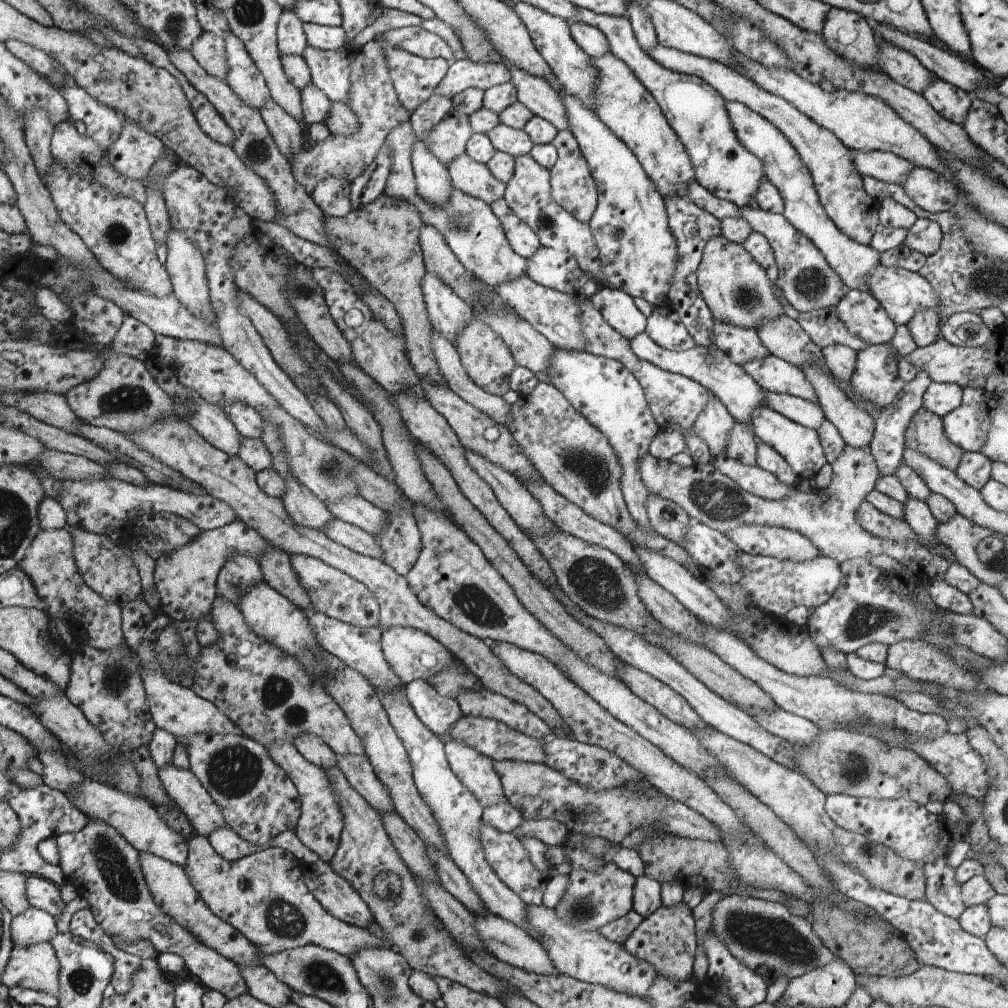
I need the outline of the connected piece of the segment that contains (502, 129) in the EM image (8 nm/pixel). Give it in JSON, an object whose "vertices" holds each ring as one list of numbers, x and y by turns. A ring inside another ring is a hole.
{"vertices":[[502,122,485,135,490,137,497,151,511,154,513,157,527,155,534,146,534,142,524,129,510,127]]}

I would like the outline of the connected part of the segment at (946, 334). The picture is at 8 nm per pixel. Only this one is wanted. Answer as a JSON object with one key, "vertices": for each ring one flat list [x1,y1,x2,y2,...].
{"vertices":[[978,312,954,313,944,321,940,336,950,344,972,348,993,348,998,344,997,336,983,322]]}

